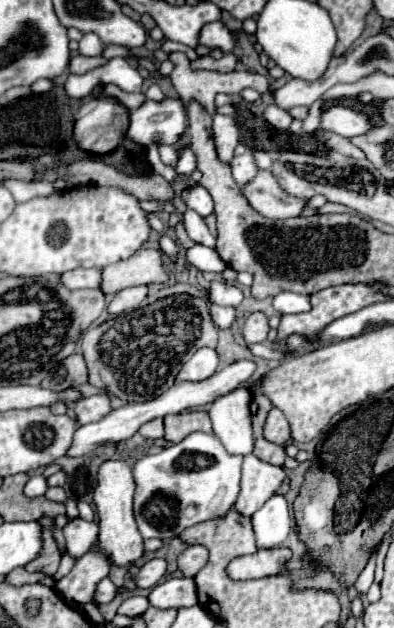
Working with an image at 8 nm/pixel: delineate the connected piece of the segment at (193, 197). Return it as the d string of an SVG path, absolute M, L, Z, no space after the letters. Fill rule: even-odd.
M200 184L184 188L184 192L180 196L186 202L186 206L192 208L192 210L196 210L202 218L208 218L210 214L214 214L214 200L206 192L206 188L202 188Z

